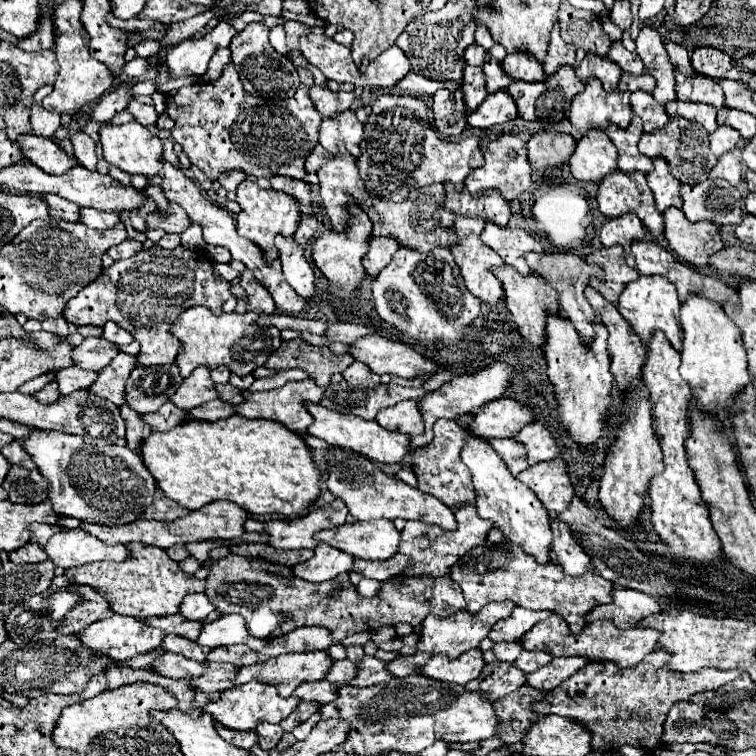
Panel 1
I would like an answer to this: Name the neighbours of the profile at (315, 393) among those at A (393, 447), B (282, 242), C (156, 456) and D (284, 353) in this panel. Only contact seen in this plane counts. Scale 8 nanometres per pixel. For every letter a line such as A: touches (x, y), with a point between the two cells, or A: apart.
A: touches (310, 413)
B: apart
C: touches (270, 420)
D: touches (316, 382)

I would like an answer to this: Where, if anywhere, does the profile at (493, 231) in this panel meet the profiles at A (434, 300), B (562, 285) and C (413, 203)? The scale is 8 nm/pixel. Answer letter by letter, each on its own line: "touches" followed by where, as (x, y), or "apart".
A: apart
B: touches (525, 258)
C: apart

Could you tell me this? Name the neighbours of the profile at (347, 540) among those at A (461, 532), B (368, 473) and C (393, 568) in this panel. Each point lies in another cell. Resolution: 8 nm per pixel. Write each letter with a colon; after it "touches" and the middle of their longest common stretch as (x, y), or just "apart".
A: touches (399, 542)
B: touches (376, 519)
C: touches (377, 560)

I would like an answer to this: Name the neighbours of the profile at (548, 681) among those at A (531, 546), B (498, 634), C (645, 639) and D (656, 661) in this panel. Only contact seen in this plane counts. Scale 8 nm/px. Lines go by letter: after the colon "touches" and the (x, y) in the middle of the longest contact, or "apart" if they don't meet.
A: apart
B: apart
C: touches (574, 655)
D: touches (569, 677)

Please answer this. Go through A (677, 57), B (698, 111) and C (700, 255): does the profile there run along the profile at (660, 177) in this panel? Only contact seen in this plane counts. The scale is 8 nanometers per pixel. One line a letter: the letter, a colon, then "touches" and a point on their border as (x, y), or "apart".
A: apart
B: apart
C: touches (671, 207)

